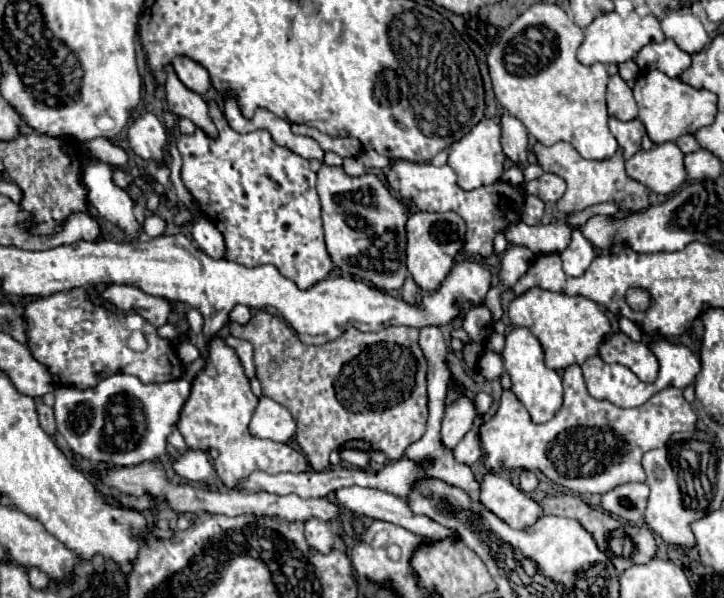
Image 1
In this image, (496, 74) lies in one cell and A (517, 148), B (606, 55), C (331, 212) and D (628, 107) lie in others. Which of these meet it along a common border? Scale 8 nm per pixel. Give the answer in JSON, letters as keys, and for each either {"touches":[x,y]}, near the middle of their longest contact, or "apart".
{"A":{"touches":[517,119]},"B":{"touches":[577,56]},"C":"apart","D":{"touches":[606,96]}}

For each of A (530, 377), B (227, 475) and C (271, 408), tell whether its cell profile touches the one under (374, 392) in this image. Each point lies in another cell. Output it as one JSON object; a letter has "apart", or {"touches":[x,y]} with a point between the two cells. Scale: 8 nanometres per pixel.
{"A":"apart","B":{"touches":[304,454]},"C":{"touches":[288,410]}}

